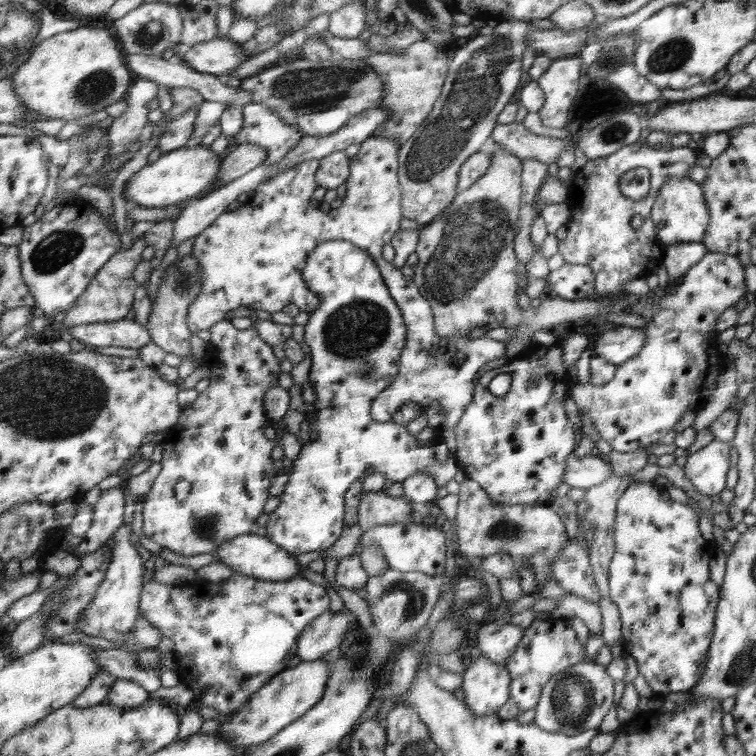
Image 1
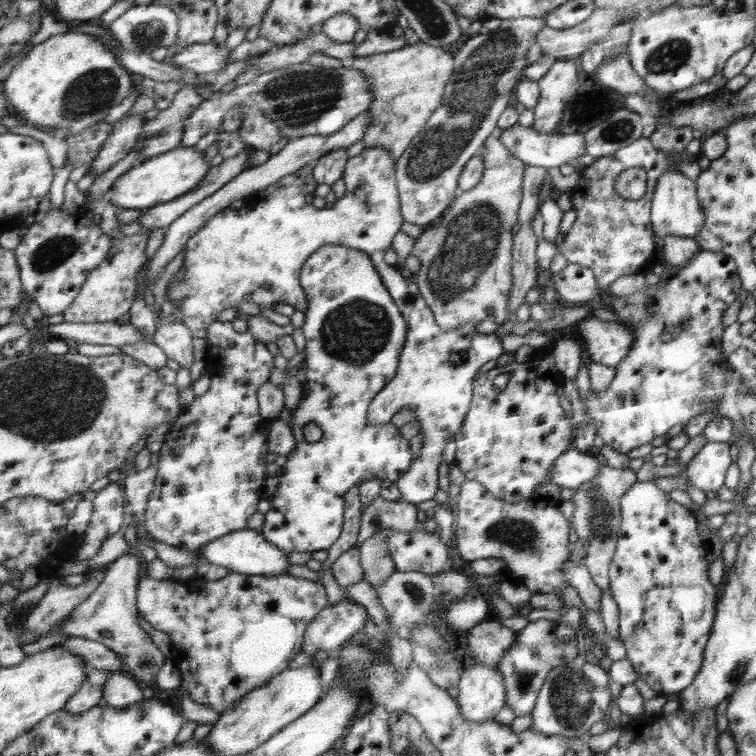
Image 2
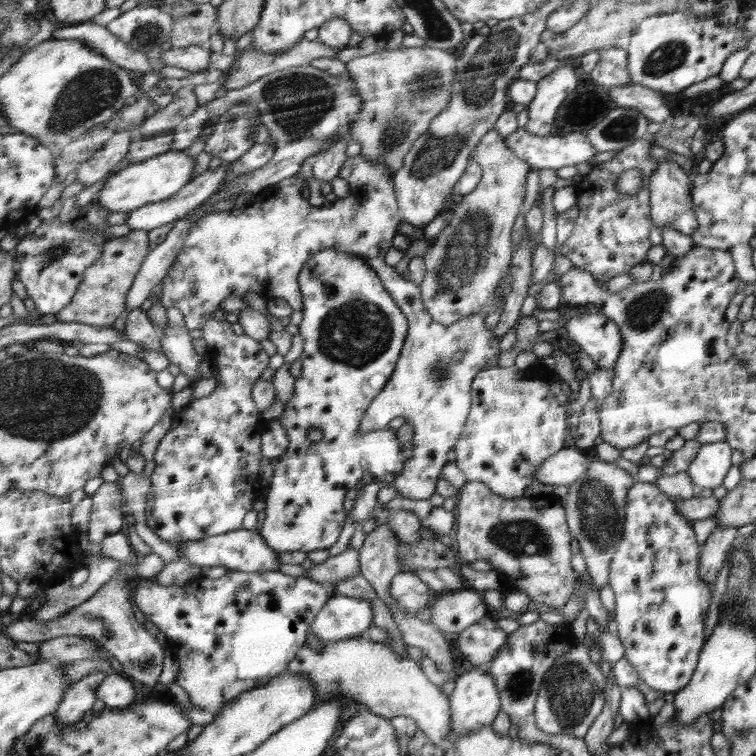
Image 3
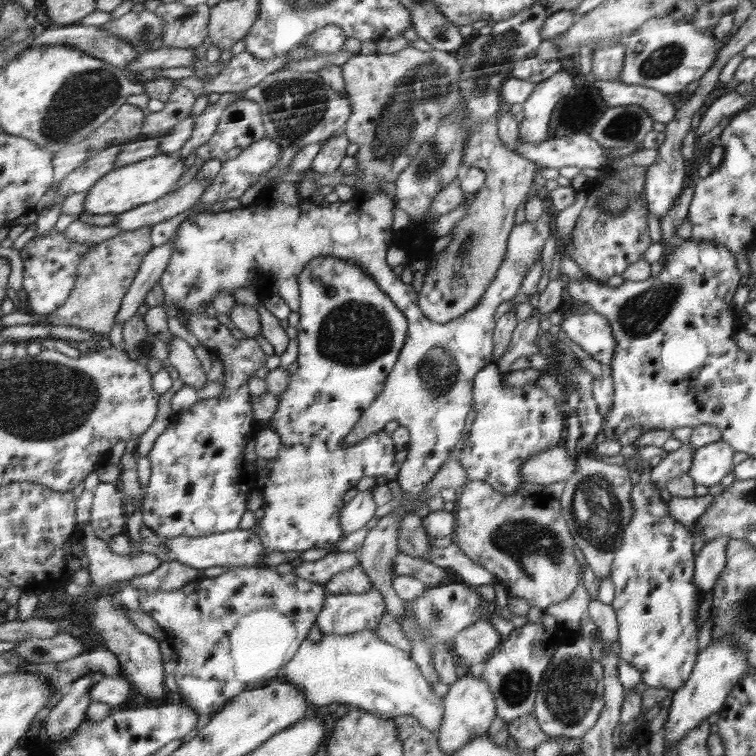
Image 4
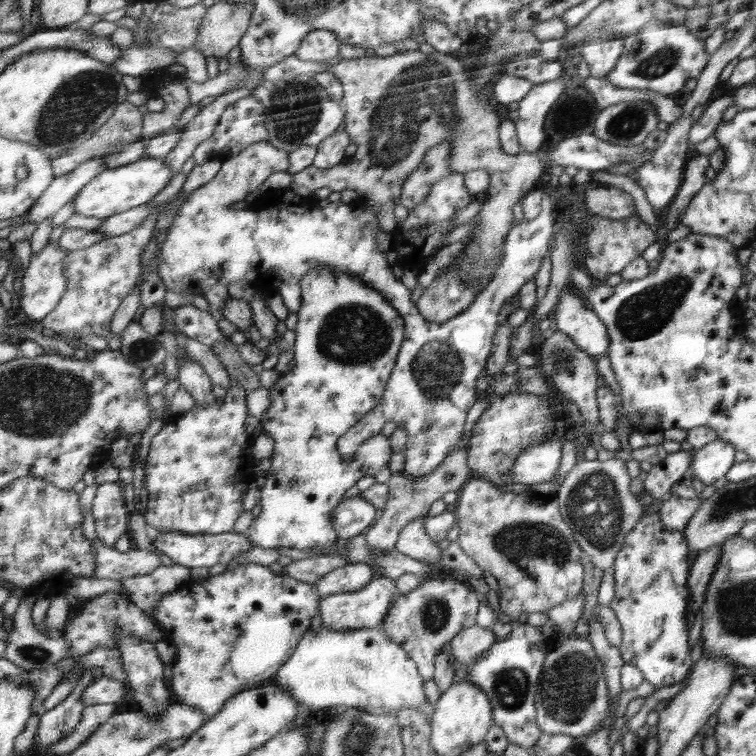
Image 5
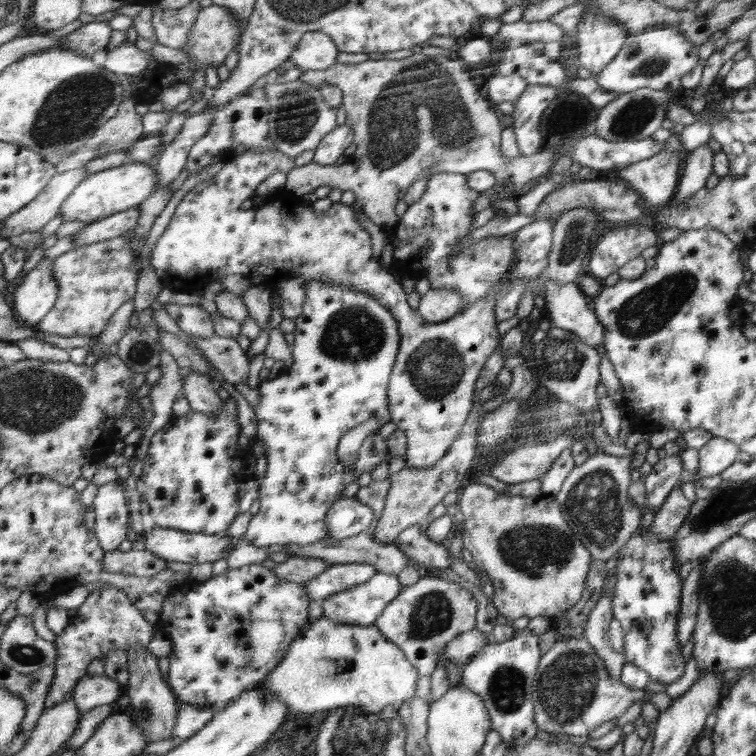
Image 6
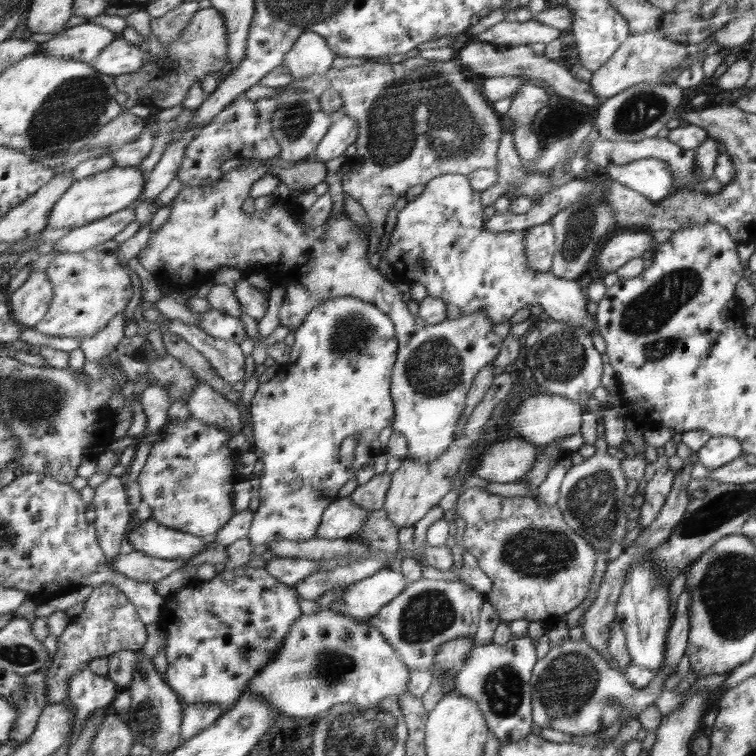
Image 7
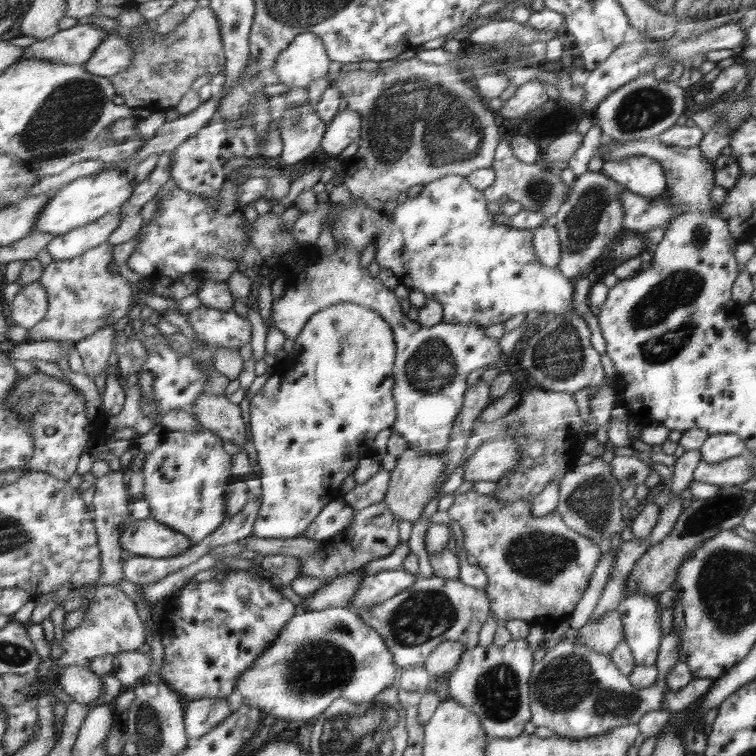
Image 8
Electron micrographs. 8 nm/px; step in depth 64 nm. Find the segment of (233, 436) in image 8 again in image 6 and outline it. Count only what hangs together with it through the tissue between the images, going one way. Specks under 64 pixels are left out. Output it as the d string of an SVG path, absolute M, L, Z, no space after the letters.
M190 370L185 376L185 389L183 394L190 400L192 409L205 414L217 414L223 406L217 389L213 386L208 375L196 370Z

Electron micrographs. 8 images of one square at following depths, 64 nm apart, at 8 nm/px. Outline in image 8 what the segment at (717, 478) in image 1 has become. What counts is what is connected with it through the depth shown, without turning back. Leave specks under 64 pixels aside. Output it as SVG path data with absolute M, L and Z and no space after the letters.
M738 434L710 435L699 448L701 458L708 464L718 464L742 455L745 442Z

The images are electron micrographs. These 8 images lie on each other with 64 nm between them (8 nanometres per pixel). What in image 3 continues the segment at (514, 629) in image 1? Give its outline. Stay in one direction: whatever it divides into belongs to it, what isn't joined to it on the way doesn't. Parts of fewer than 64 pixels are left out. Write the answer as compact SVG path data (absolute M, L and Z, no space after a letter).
M486 619L469 626L452 640L453 645L473 665L489 665L496 658L496 654L500 652L500 648L506 644L508 638L509 634L500 629L496 621Z

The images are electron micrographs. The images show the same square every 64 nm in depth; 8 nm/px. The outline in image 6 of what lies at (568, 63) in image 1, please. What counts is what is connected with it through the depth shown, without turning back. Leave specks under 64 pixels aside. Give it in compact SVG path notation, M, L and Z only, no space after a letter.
M530 84L524 94L515 100L512 124L520 155L532 155L542 148L542 134L538 129L540 118L558 92L556 86Z

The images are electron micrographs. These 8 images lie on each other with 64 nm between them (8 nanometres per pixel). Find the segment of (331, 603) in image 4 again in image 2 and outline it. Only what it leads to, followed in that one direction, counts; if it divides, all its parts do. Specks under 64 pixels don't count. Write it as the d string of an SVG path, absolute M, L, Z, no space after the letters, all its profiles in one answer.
M348 598L329 604L306 627L302 652L314 657L318 650L335 652L343 642L354 639L366 624L367 609Z

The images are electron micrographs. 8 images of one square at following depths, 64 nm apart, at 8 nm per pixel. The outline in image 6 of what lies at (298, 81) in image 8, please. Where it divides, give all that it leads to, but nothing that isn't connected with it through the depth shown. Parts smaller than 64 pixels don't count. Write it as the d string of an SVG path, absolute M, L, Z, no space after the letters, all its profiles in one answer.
M314 31L301 37L301 42L288 60L304 70L326 70L336 63L338 53L338 46L329 34Z

